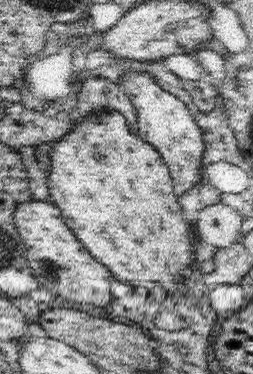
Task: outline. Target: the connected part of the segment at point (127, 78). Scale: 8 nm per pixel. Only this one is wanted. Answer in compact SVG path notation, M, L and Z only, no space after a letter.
M128 72L121 77L119 85L135 106L139 137L153 146L168 165L175 185L175 195L181 197L195 185L198 186L202 176L205 142L190 109L180 99L165 91L151 73Z

